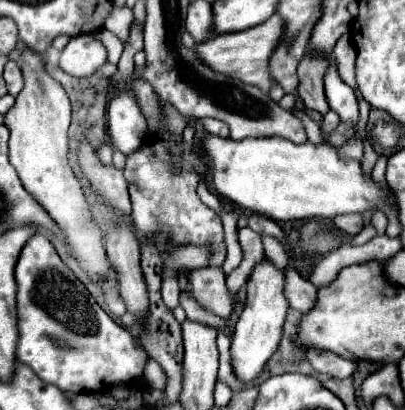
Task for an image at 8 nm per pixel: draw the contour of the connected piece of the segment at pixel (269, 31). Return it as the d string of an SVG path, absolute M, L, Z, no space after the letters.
M271 16L267 22L253 26L249 30L241 30L241 32L233 32L233 34L219 34L209 40L197 42L195 54L213 72L231 74L231 78L235 78L235 80L241 80L245 84L255 84L261 90L269 92L273 78L267 72L267 60L269 60L271 52L275 50L275 44L279 44L279 36L283 36L281 20L279 20L279 16Z

